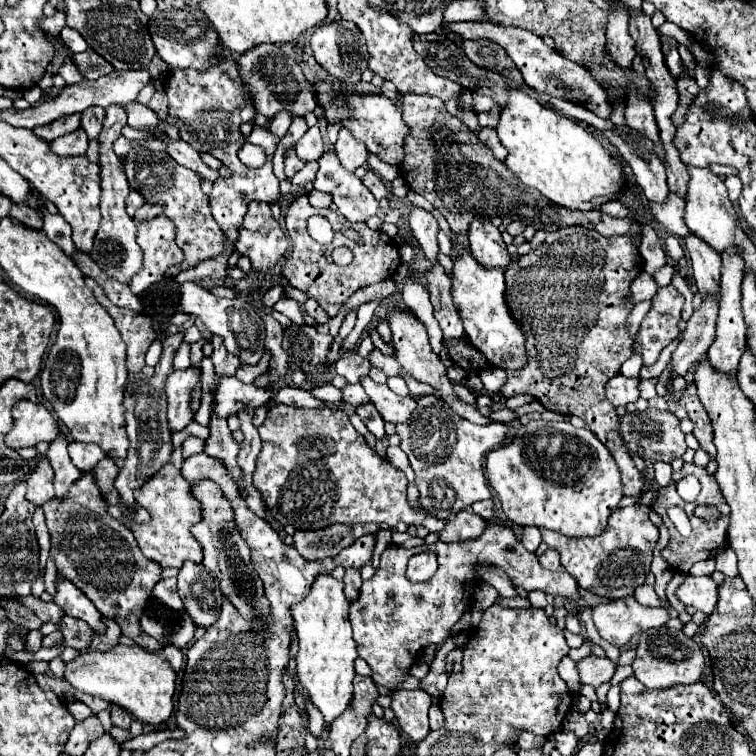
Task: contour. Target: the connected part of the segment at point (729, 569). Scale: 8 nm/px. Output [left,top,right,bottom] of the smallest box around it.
[717,548,739,578]

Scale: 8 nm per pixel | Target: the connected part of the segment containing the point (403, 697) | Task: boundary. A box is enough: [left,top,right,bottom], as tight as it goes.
[391,690,431,742]

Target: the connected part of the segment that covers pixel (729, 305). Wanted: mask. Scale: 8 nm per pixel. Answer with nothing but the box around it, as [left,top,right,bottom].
[707,254,747,378]

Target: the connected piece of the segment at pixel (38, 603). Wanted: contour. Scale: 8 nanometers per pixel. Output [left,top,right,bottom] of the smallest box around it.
[17,596,63,624]

